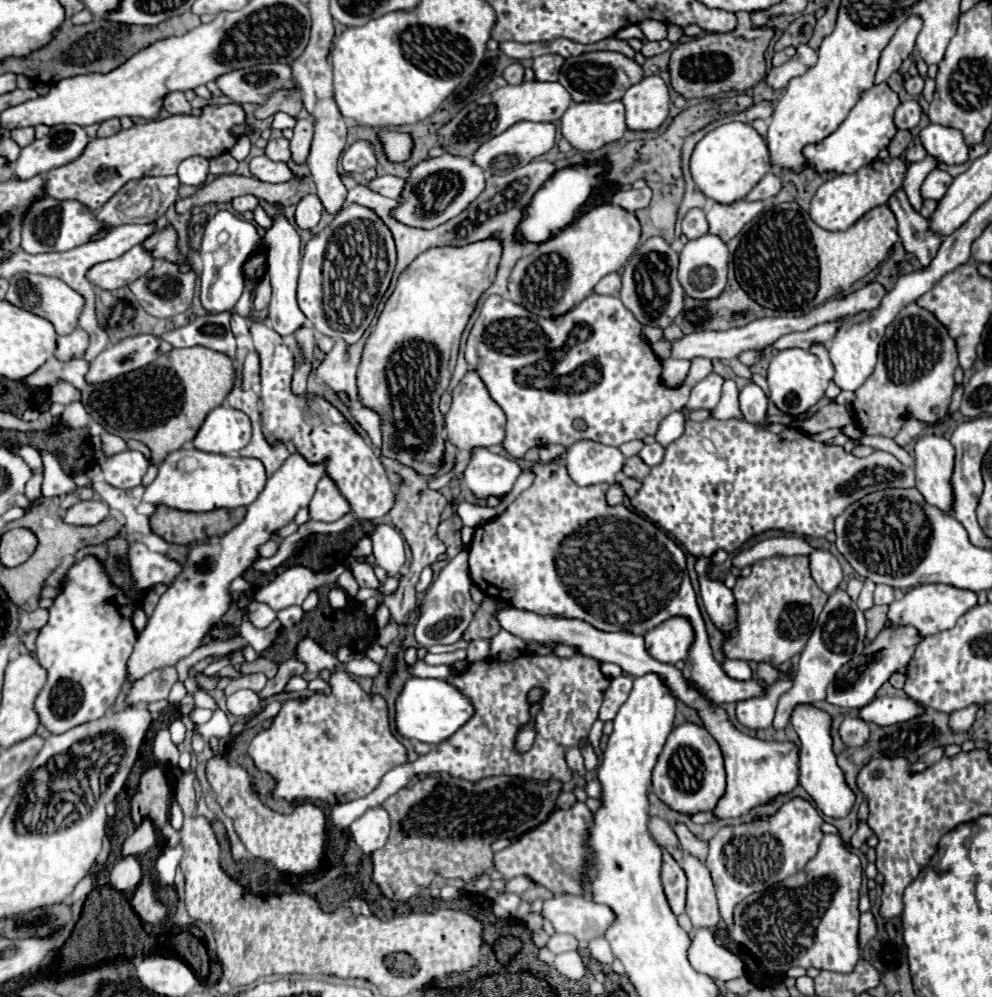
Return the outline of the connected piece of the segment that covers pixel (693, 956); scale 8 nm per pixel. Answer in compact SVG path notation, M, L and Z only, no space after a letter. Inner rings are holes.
M696 929L696 935L688 949L688 959L696 971L706 973L712 979L728 981L746 975L742 959L716 945L714 933L710 929Z

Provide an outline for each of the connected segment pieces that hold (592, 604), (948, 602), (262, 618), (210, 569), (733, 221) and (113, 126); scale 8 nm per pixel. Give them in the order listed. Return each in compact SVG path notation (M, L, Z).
M536 463L532 471L536 473L534 485L508 507L506 515L496 517L474 533L470 545L470 577L486 597L506 601L512 607L538 615L580 619L600 631L630 631L636 635L644 635L650 627L656 627L674 615L684 615L696 631L696 639L686 659L688 665L682 671L684 679L694 685L692 689L714 705L736 703L760 695L764 687L758 681L730 679L712 657L704 619L698 611L696 595L686 571L684 551L664 531L624 505L610 507L606 503L608 483L580 487L570 479L566 467L558 463Z
M918 585L914 589L910 589L904 599L900 601L894 601L890 605L890 611L888 611L888 619L894 623L894 625L912 625L920 631L922 637L928 637L928 635L934 635L938 631L944 631L944 629L952 629L956 625L956 621L976 605L976 593L972 591L964 591L964 589L956 589L956 587L948 587L948 585Z
M252 601L248 605L246 613L248 613L248 621L258 629L268 627L276 619L276 611L272 611L270 607L264 607L264 603L256 603L256 601Z
M292 453L286 463L268 479L258 499L248 507L244 521L218 539L210 539L190 549L182 571L162 593L146 629L138 637L132 657L128 661L128 679L136 681L148 671L176 665L188 657L210 629L222 621L230 609L230 583L240 577L258 559L258 549L284 525L294 521L300 507L308 507L316 483L324 477L324 465L310 465L302 455Z
M736 201L736 203L730 203L730 205L714 203L706 211L710 233L712 235L718 235L724 243L728 243L762 209L764 209L764 203L762 201L752 201L752 203L750 201Z
M108 119L104 123L100 123L100 129L96 133L96 137L110 137L114 133L120 131L120 121L118 119Z

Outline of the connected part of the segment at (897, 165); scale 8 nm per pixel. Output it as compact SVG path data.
M900 157L884 163L876 159L874 163L860 167L856 173L850 175L836 175L834 179L820 185L812 203L810 203L810 217L812 221L826 229L826 231L846 231L852 223L856 223L864 213L878 205L886 205L888 199L902 187L906 175L906 161Z

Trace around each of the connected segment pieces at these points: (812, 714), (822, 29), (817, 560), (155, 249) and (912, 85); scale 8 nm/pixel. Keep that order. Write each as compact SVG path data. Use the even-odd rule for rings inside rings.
M796 705L792 709L792 727L800 735L800 785L810 795L812 803L822 815L832 819L846 817L856 801L856 793L846 783L844 771L836 763L836 753L832 749L832 717L814 705Z
M830 3L828 9L826 9L826 13L824 13L824 17L818 19L818 23L816 23L816 27L814 27L814 33L812 33L810 41L808 41L808 45L810 45L812 49L818 49L820 43L822 43L822 39L834 31L836 13L838 13L838 5L836 5L836 3Z
M814 549L810 555L810 575L824 593L832 593L842 583L842 567L830 551Z
M166 227L166 229L156 229L156 235L152 235L152 239L148 239L148 243L142 243L148 251L152 251L152 255L156 259L172 259L176 263L182 263L182 271L188 271L188 267L184 265L184 255L178 253L176 249L178 237L174 227Z
M916 75L916 77L904 77L904 89L906 89L912 97L920 95L920 93L922 93L922 87L924 87L924 79L922 79L920 75Z

